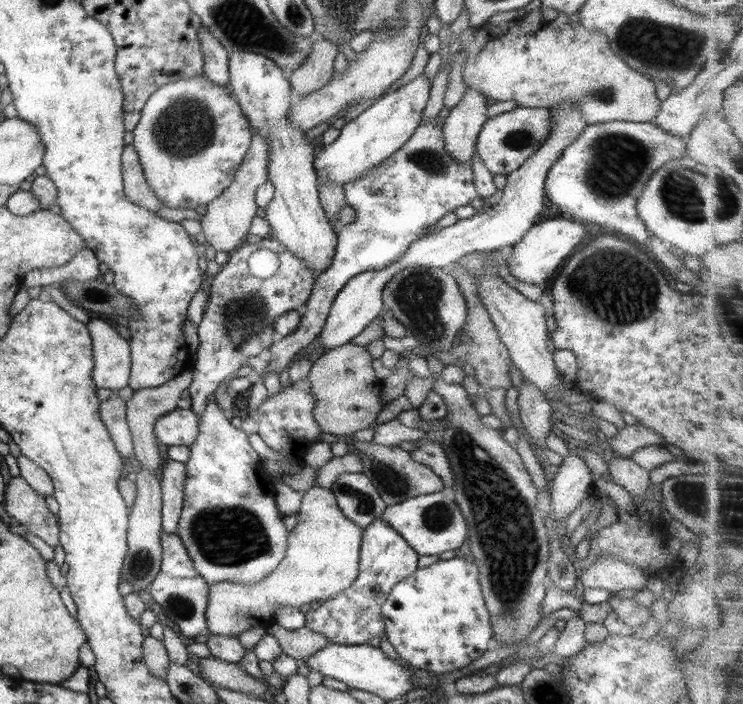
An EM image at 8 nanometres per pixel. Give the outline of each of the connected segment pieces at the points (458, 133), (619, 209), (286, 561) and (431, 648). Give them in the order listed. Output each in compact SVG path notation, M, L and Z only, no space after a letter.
M465 88L463 98L448 111L442 124L443 149L455 161L471 166L476 139L481 131L487 109L486 99L475 88Z
M615 120L589 124L551 165L543 192L553 206L567 210L574 221L609 228L647 246L648 230L637 216L637 197L653 171L675 159L686 162L685 140L672 136L652 122Z
M313 485L302 493L297 523L287 534L285 557L269 575L249 585L231 581L209 585L204 615L206 634L236 638L247 628L262 626L266 629L273 624L279 608L299 609L316 600L323 602L355 580L363 529L345 518L335 502L329 489Z
M463 558L438 560L427 567L415 569L393 585L381 606L381 615L385 638L399 658L435 675L466 667L492 644L492 630L477 567Z

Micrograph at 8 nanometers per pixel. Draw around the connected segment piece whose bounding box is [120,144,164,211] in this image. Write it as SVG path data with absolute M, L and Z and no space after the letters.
M131 144L123 146L120 161L123 192L127 200L148 211L163 208L161 199L149 189L139 165L137 153Z

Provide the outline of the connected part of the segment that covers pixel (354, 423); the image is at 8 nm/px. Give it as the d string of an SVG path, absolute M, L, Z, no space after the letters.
M347 343L325 350L312 363L306 378L309 382L307 389L315 398L313 420L321 432L351 436L353 432L365 430L374 424L382 409L378 396L381 382L374 376L370 367L370 355L364 347Z

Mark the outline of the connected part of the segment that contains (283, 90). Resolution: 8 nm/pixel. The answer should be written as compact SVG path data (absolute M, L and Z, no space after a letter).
M238 51L229 54L228 57L228 87L230 94L237 100L241 112L245 114L248 124L267 142L267 179L271 181L274 188L273 197L265 207L265 217L271 232L271 239L289 250L295 258L303 262L305 269L313 274L314 278L321 275L331 264L331 256L335 252L337 244L336 232L331 229L329 219L321 210L318 199L317 175L313 169L313 158L315 147L303 138L303 133L293 129L287 120L289 105L294 98L290 90L290 84L286 73L279 69L275 63L269 61L262 54Z

